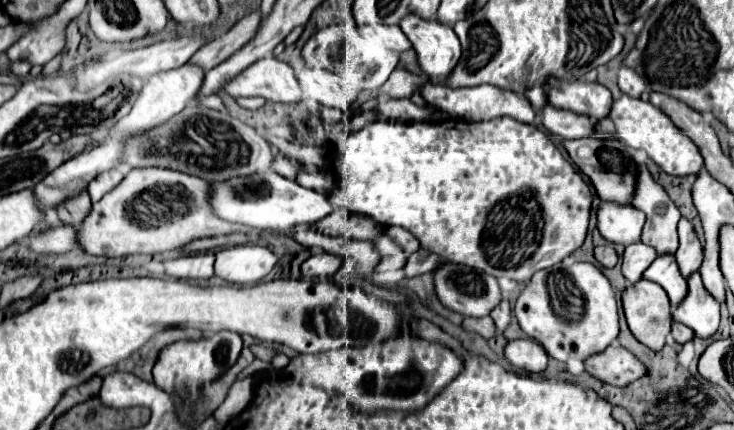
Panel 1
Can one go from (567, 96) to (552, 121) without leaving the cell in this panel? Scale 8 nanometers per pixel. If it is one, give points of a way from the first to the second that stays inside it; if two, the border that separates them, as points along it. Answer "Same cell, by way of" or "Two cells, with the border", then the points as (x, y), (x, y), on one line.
Two cells, with the border (549, 104), (553, 105), (553, 108), (563, 109), (565, 110), (565, 112), (577, 113), (578, 115), (589, 117), (591, 120), (594, 120), (595, 122)

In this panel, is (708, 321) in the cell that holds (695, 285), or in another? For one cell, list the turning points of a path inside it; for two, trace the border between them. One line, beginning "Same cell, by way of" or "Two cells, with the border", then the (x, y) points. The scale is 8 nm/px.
Same cell, by way of (694, 305)

